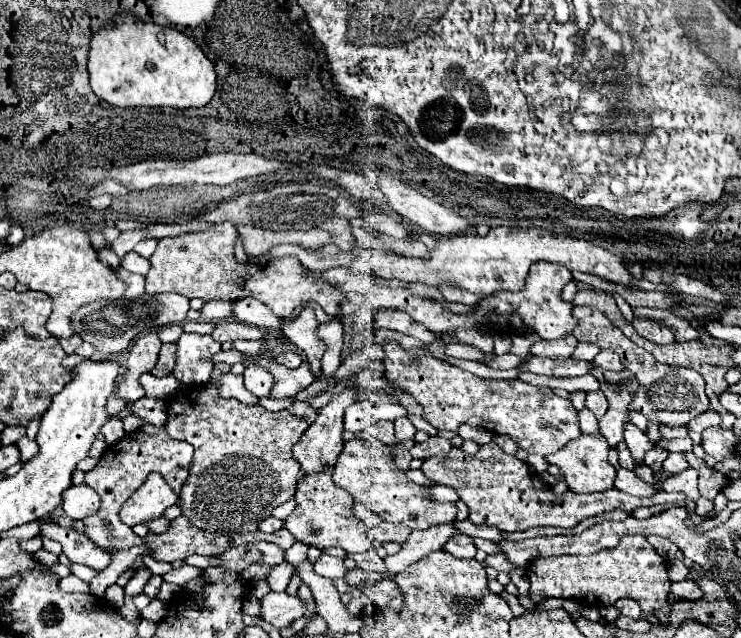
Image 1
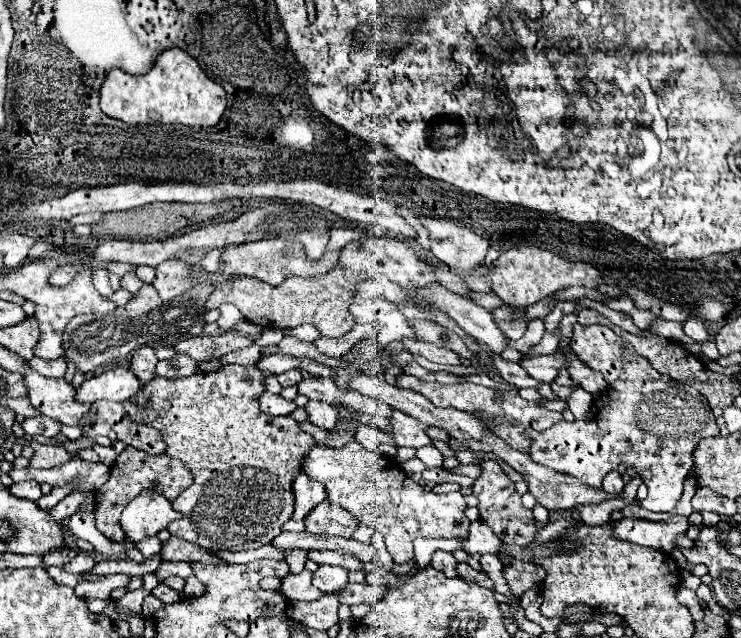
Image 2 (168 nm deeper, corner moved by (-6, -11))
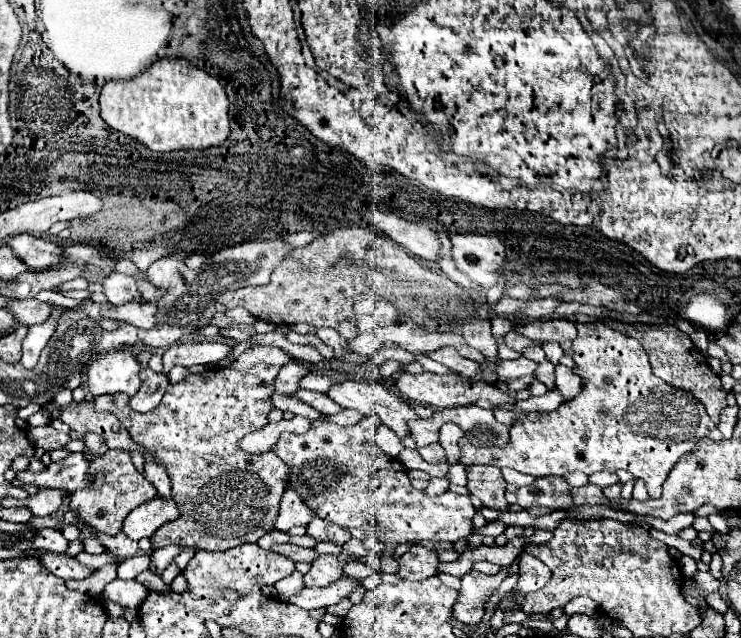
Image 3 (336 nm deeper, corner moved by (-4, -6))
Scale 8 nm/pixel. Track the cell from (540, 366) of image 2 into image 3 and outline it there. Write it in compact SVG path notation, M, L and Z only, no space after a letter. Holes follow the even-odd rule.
M519 357L513 361L501 361L495 369L499 381L509 381L509 379L519 379L525 375L533 375L533 371L537 369L537 363L529 361L527 357Z

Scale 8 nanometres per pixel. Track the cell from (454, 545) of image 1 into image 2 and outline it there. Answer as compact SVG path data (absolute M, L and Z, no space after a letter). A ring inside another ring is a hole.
M437 550L431 558L431 566L437 568L437 570L443 570L445 576L449 578L455 578L457 576L457 560L453 558L451 552L445 552L445 550Z

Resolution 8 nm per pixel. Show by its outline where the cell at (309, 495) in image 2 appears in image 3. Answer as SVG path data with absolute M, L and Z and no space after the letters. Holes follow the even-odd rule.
M287 487L287 491L281 497L281 509L275 521L275 529L289 531L291 527L297 527L297 525L307 527L311 519L313 519L313 511L299 499L295 491L289 491Z

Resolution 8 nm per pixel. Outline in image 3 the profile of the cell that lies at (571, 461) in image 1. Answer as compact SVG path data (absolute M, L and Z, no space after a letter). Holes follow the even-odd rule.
M603 321L585 323L585 325L577 323L575 327L577 327L577 337L573 339L573 347L571 347L573 361L575 361L573 373L581 377L581 391L573 399L563 401L555 411L541 413L539 419L535 419L535 421L527 419L525 413L501 408L493 409L497 421L505 423L511 431L509 447L505 447L505 449L475 449L463 437L459 441L459 449L461 449L459 463L465 467L469 467L469 465L493 465L497 469L509 467L509 469L515 469L519 473L527 473L533 477L547 477L547 475L561 477L569 471L581 471L585 475L591 475L597 471L625 469L625 471L633 473L633 477L645 481L651 499L659 499L661 485L667 479L673 465L679 461L679 457L683 457L685 453L691 453L701 437L721 441L723 435L717 429L717 425L709 419L709 415L701 403L693 403L693 415L697 415L697 427L693 427L693 439L685 439L685 443L661 443L661 439L649 439L649 435L633 435L633 431L629 431L629 427L625 427L625 407L629 407L629 403L637 403L637 399L649 399L649 395L677 395L677 391L681 391L681 389L667 385L663 379L657 379L651 373L649 359L641 347L641 343L635 337L625 335L625 333L609 327Z

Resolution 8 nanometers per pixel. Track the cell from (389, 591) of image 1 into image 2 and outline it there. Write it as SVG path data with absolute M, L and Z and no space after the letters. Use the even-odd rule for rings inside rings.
M363 582L363 584L347 584L345 590L341 590L341 604L359 604L359 602L369 602L369 604L375 604L375 602L381 602L385 598L385 588L381 586L371 586L369 582Z

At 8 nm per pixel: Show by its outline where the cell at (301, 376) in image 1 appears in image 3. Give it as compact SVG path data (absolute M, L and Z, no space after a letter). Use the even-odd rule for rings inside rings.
M367 381L335 383L329 389L329 397L341 407L361 411L363 415L377 415L381 423L401 439L409 435L407 423L417 419L413 407L405 399L391 395L379 383L367 383Z

